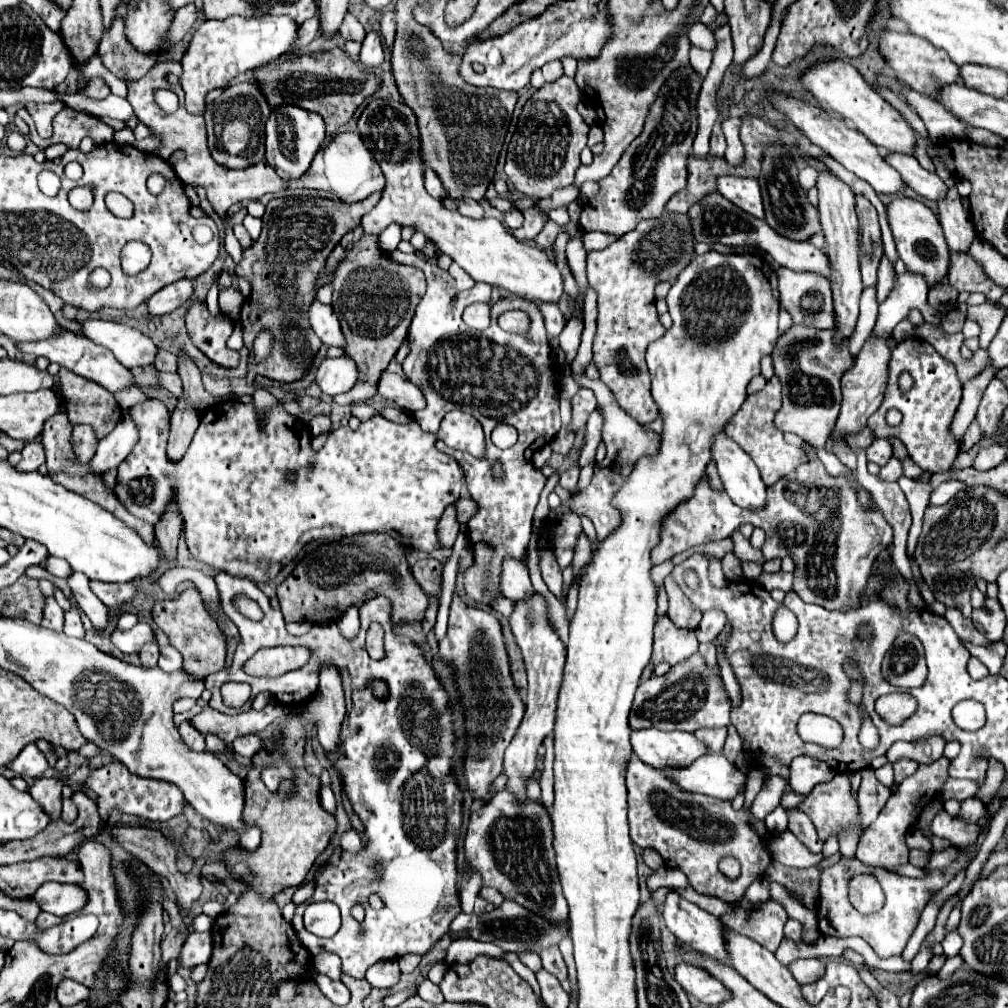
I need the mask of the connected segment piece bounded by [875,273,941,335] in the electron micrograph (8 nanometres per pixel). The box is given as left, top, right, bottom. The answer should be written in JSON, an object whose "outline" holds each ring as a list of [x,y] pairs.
{"outline":[[[903,273],[897,277],[889,297],[879,305],[879,319],[875,325],[875,333],[891,333],[893,327],[903,321],[909,311],[917,309],[923,313],[927,323],[939,325],[941,315],[927,303],[927,285],[915,273]]]}

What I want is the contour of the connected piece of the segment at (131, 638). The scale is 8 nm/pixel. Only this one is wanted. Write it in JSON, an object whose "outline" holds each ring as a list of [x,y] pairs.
{"outline":[[[137,623],[133,629],[129,631],[119,631],[115,629],[111,633],[111,643],[123,651],[123,653],[139,653],[141,647],[149,641],[153,641],[155,635],[153,635],[153,629],[147,625],[147,623]]]}

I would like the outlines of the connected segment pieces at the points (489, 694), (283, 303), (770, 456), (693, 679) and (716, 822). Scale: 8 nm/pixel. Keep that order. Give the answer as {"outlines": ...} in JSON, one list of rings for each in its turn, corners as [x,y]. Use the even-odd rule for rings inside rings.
{"outlines":[[[[453,595],[449,627],[445,639],[439,643],[439,651],[455,667],[459,691],[463,695],[469,727],[465,779],[473,799],[479,799],[487,795],[493,779],[503,771],[503,753],[521,723],[525,705],[521,703],[509,673],[501,625],[491,613],[467,607],[461,597]]],[[[373,193],[365,201],[353,205],[323,197],[279,197],[267,203],[261,237],[243,251],[245,257],[237,267],[237,275],[245,275],[253,285],[253,293],[245,299],[241,309],[245,347],[251,353],[257,333],[263,329],[273,335],[271,355],[261,363],[249,359],[251,379],[255,375],[263,375],[273,381],[291,383],[307,373],[321,349],[321,341],[317,341],[317,335],[307,319],[307,311],[317,295],[317,277],[337,241],[347,231],[353,231],[361,217],[369,213],[379,199],[381,193]]],[[[773,377],[771,381],[767,381],[767,385],[759,393],[753,393],[745,399],[743,407],[729,421],[729,427],[725,427],[727,437],[733,439],[737,445],[741,445],[741,449],[753,457],[755,465],[763,473],[763,481],[767,487],[777,483],[791,471],[795,471],[797,465],[803,465],[809,461],[805,449],[787,445],[783,439],[783,433],[773,425],[773,417],[779,407],[781,407],[781,383],[777,381],[777,377]]],[[[701,653],[691,655],[689,659],[673,665],[669,673],[657,677],[649,677],[637,687],[635,701],[629,713],[631,729],[661,729],[661,731],[697,731],[701,727],[729,727],[731,701],[721,683],[721,677],[705,665]]],[[[635,753],[627,761],[625,781],[633,843],[641,849],[655,849],[669,869],[685,873],[689,885],[697,889],[697,893],[733,903],[745,895],[747,887],[761,877],[771,863],[771,855],[763,851],[763,839],[747,823],[751,811],[735,811],[731,801],[717,801],[713,797],[683,791],[663,771],[645,765]],[[725,855],[733,855],[741,863],[737,881],[725,881],[717,867],[719,859]]]]}

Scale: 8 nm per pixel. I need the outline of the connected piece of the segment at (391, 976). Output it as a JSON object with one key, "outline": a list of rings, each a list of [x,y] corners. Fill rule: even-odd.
{"outline":[[[381,961],[381,963],[375,963],[373,967],[369,967],[367,981],[375,989],[391,989],[397,985],[399,975],[401,975],[401,971],[399,971],[397,961]]]}

